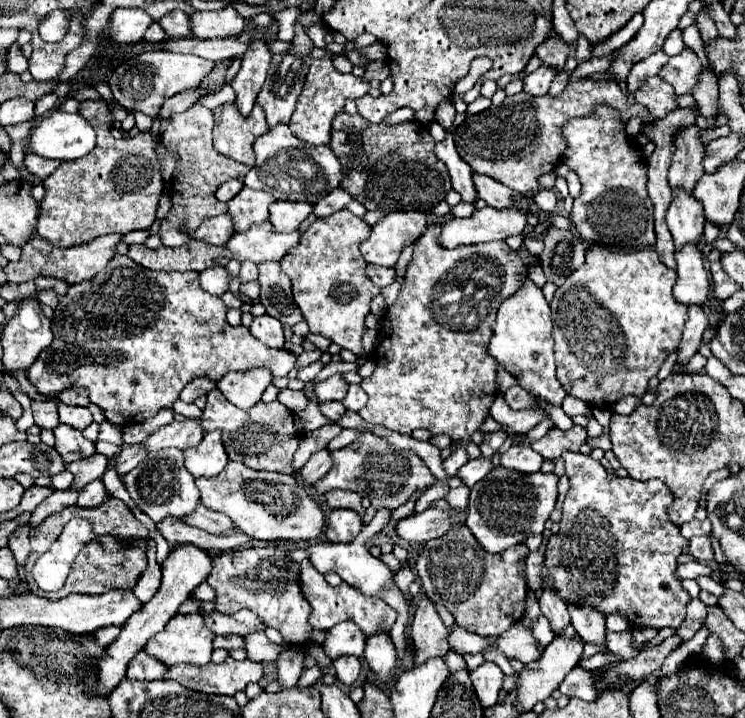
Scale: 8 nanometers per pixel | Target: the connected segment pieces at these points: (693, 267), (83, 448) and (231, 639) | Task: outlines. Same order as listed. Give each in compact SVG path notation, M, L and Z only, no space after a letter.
M687 245L675 253L677 259L677 283L673 297L685 305L703 307L709 295L709 277L703 265L703 253L699 247Z
M61 423L57 429L53 429L53 433L55 433L55 449L67 463L87 459L95 453L95 443L85 439L83 431L75 427L67 427Z
M217 635L215 641L213 641L213 647L221 647L221 649L239 649L243 647L243 637L239 635Z

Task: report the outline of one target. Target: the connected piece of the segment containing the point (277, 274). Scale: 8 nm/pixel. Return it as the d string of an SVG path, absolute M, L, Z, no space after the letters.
M259 263L259 283L261 303L265 305L267 315L279 319L283 325L289 327L303 321L303 315L291 295L291 281L279 269L279 263Z

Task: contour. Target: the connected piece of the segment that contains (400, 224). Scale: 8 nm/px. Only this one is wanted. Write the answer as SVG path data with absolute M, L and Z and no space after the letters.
M419 211L389 213L373 225L371 237L361 243L361 255L367 263L395 267L401 251L415 243L425 229L427 217Z

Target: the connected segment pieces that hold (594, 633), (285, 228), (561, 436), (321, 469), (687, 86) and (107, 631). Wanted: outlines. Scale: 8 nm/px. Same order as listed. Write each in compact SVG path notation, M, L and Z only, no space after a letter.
M569 607L571 625L583 639L583 643L605 645L605 619L591 607Z
M275 201L271 207L269 221L273 223L275 231L291 233L299 229L299 225L313 213L311 203L293 203L293 201Z
M573 425L569 431L561 431L557 427L553 427L547 431L545 437L541 437L531 447L537 453L541 453L545 459L555 459L563 451L579 451L579 447L585 443L585 439L587 439L587 433L579 425Z
M319 451L319 453L313 453L309 457L309 461L299 469L299 477L305 481L305 483L315 483L319 481L327 471L331 469L331 455L327 451Z
M685 47L679 55L671 57L667 65L663 65L663 71L659 71L659 77L671 83L677 95L683 95L683 93L691 93L693 85L699 79L699 71L701 71L699 57L691 47Z
M111 625L111 627L103 627L99 631L91 633L91 639L95 639L95 643L99 643L99 647L109 647L113 643L113 639L119 635L121 627L119 625Z

